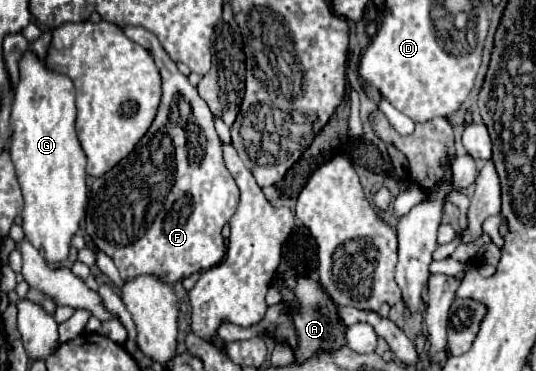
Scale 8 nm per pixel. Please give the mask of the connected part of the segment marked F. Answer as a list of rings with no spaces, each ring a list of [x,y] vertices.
[[[133,26],[123,28],[123,32],[129,40],[143,46],[153,56],[163,80],[163,96],[151,128],[139,140],[135,150],[113,170],[93,180],[85,224],[87,234],[93,238],[97,248],[115,262],[123,280],[153,272],[173,284],[175,280],[183,280],[193,272],[201,272],[221,262],[221,256],[225,256],[221,230],[237,210],[239,190],[235,190],[235,180],[223,164],[221,140],[213,128],[213,114],[205,100],[197,94],[197,88],[191,86],[187,76],[177,70],[175,62],[161,48],[157,36],[145,28]]]

